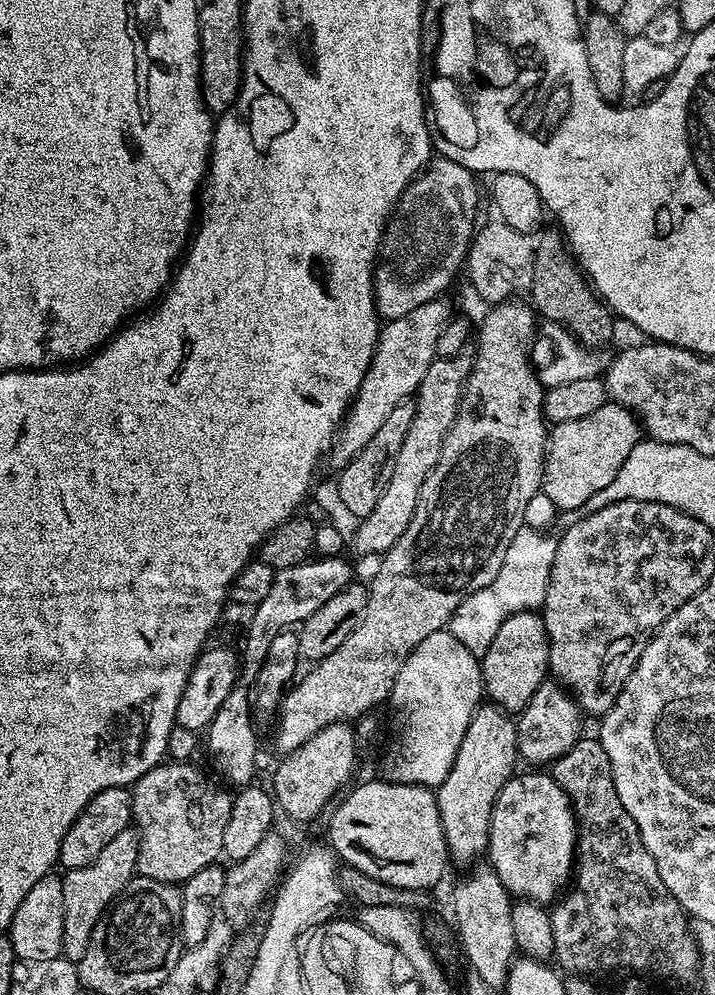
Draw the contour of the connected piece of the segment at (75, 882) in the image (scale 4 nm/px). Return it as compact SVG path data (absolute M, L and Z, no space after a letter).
M128 827L110 838L110 842L90 866L67 869L62 876L62 898L64 911L70 914L64 922L64 946L73 957L79 958L90 944L96 923L112 906L113 900L123 894L132 877L137 875L136 863L140 849L140 833L135 827Z

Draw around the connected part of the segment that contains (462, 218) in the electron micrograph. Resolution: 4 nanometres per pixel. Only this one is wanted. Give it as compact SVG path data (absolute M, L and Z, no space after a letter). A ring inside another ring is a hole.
M436 158L408 183L384 230L378 263L374 269L376 310L385 321L402 318L402 314L410 314L410 310L418 310L418 306L443 297L452 279L459 272L461 275L468 258L468 246L478 226L476 207L480 204L480 188L476 180L477 177L466 166L453 160Z

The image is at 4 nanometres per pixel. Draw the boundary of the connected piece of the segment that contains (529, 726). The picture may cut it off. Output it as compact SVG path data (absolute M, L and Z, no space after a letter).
M555 679L544 681L538 690L534 690L534 698L526 702L526 706L518 713L516 720L516 751L519 759L528 766L551 766L555 760L562 758L581 739L580 719L582 713L576 701L568 691Z

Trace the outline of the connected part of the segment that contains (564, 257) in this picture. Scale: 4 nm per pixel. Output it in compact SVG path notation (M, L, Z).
M552 224L548 228L543 227L537 235L533 252L534 270L531 272L531 286L528 291L533 309L544 320L563 325L580 343L588 347L605 347L604 344L614 336L615 315L591 288L559 227Z

